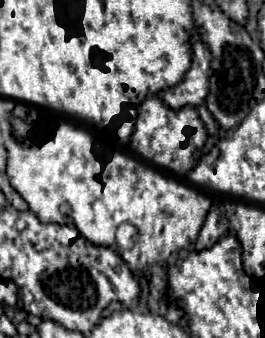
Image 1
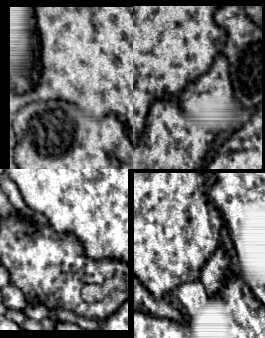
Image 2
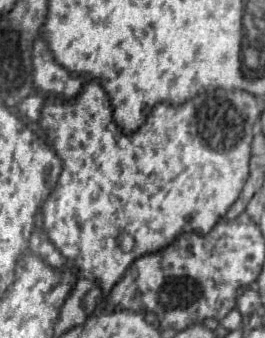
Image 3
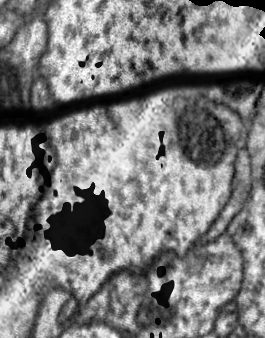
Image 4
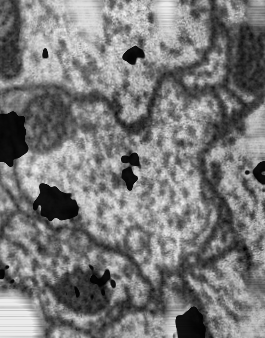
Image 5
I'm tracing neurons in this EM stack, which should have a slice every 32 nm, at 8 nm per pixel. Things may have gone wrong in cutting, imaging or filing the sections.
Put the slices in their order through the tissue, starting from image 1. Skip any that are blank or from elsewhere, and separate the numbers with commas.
1, 5, 3, 4, 2

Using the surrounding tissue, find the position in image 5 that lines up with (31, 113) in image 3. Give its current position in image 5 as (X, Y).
(230, 110)

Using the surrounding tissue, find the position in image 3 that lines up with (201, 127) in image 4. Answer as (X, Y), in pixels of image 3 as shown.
(219, 116)

